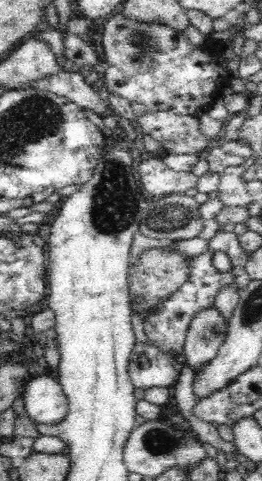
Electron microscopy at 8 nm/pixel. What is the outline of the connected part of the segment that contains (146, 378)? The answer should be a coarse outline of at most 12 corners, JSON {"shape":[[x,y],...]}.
{"shape":[[134,344],[134,387],[175,385],[179,366],[152,344]]}

